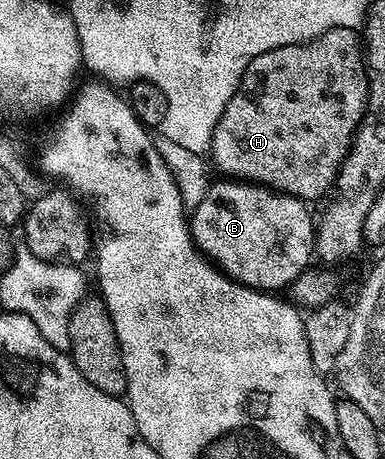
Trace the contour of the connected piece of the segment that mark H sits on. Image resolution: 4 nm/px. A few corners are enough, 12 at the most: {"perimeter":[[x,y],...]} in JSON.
{"perimeter":[[350,26],[261,52],[211,134],[220,175],[308,204],[368,109]]}

